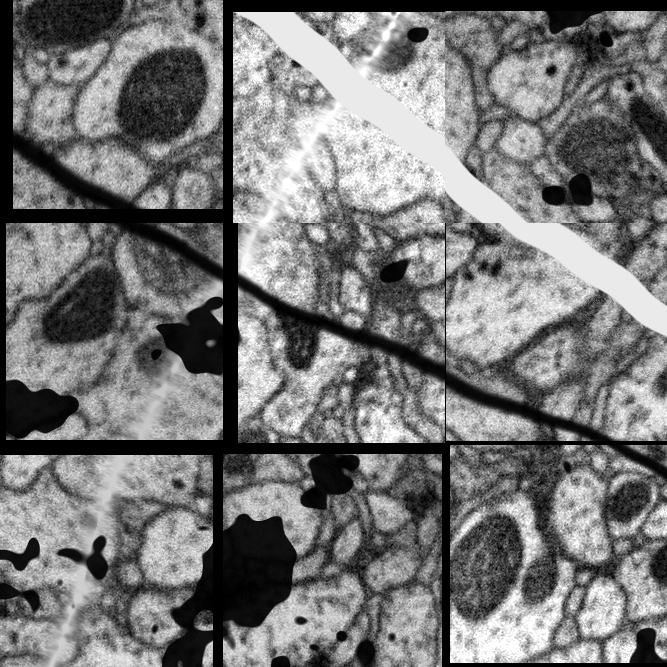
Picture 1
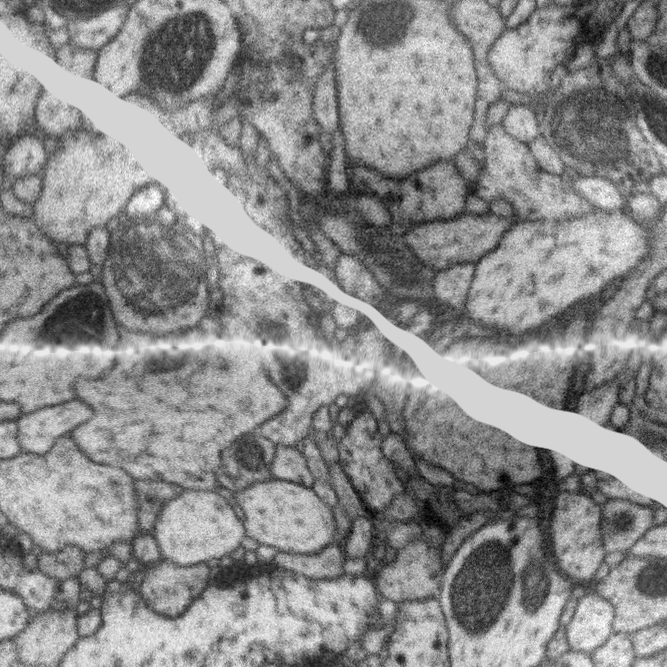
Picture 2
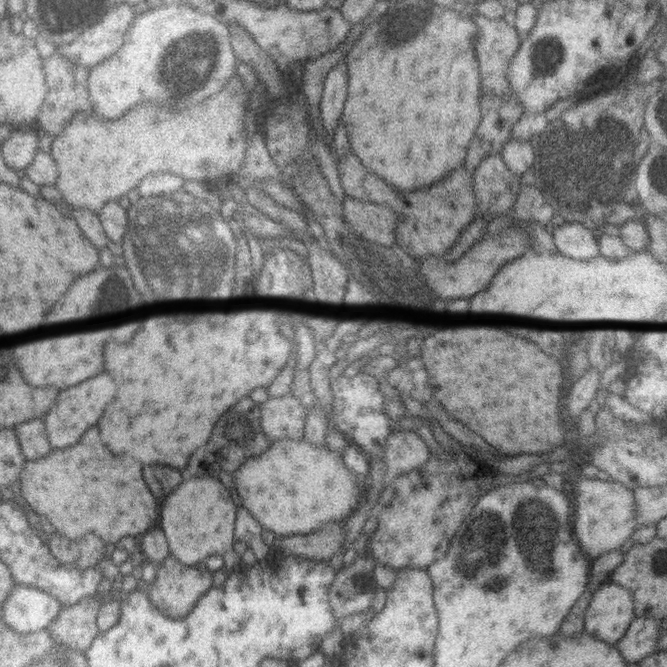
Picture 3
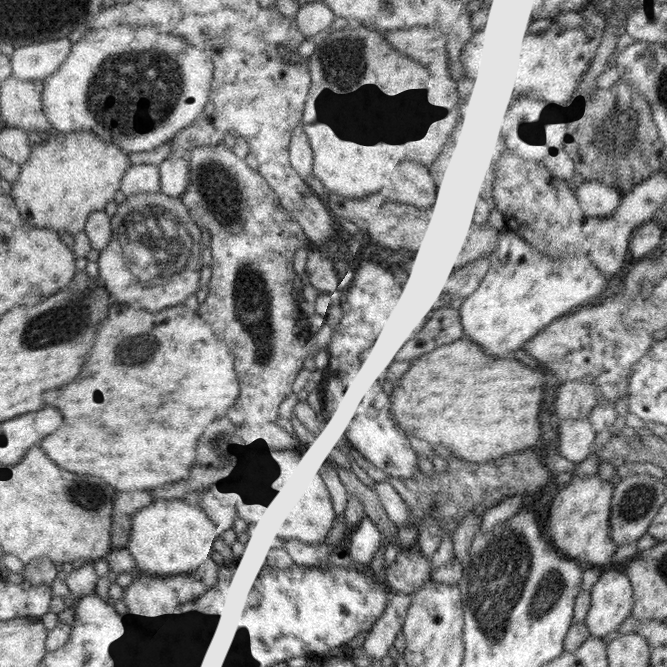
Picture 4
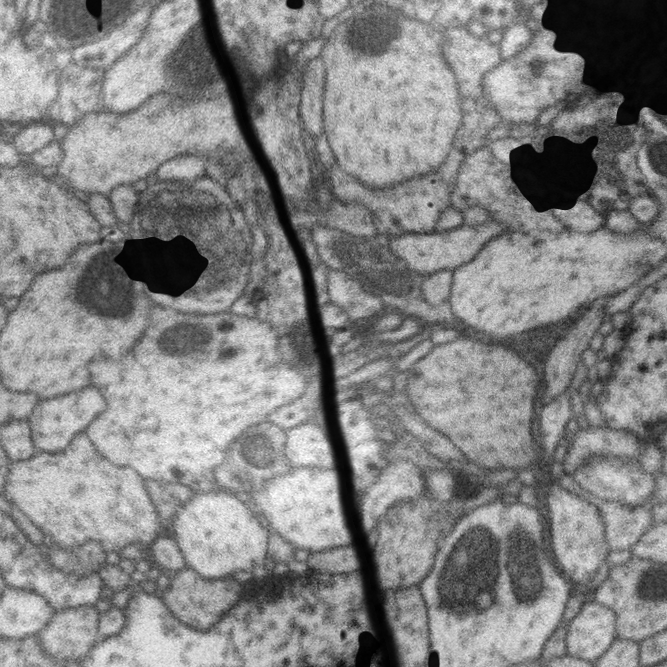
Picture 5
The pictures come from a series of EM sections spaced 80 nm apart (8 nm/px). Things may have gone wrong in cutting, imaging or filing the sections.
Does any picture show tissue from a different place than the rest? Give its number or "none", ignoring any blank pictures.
none

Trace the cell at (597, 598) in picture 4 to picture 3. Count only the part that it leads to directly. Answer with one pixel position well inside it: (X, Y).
(612, 611)

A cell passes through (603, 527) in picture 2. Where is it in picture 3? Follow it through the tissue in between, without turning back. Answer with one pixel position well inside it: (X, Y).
(652, 504)

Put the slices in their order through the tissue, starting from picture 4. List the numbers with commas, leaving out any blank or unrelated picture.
4, 1, 2, 5, 3

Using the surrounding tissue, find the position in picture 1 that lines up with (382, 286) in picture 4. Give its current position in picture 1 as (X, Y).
(392, 328)

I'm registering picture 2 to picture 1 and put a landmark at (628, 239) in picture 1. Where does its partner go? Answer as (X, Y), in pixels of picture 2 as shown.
(633, 234)

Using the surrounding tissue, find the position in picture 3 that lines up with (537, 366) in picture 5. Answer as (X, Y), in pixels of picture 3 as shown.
(550, 358)

